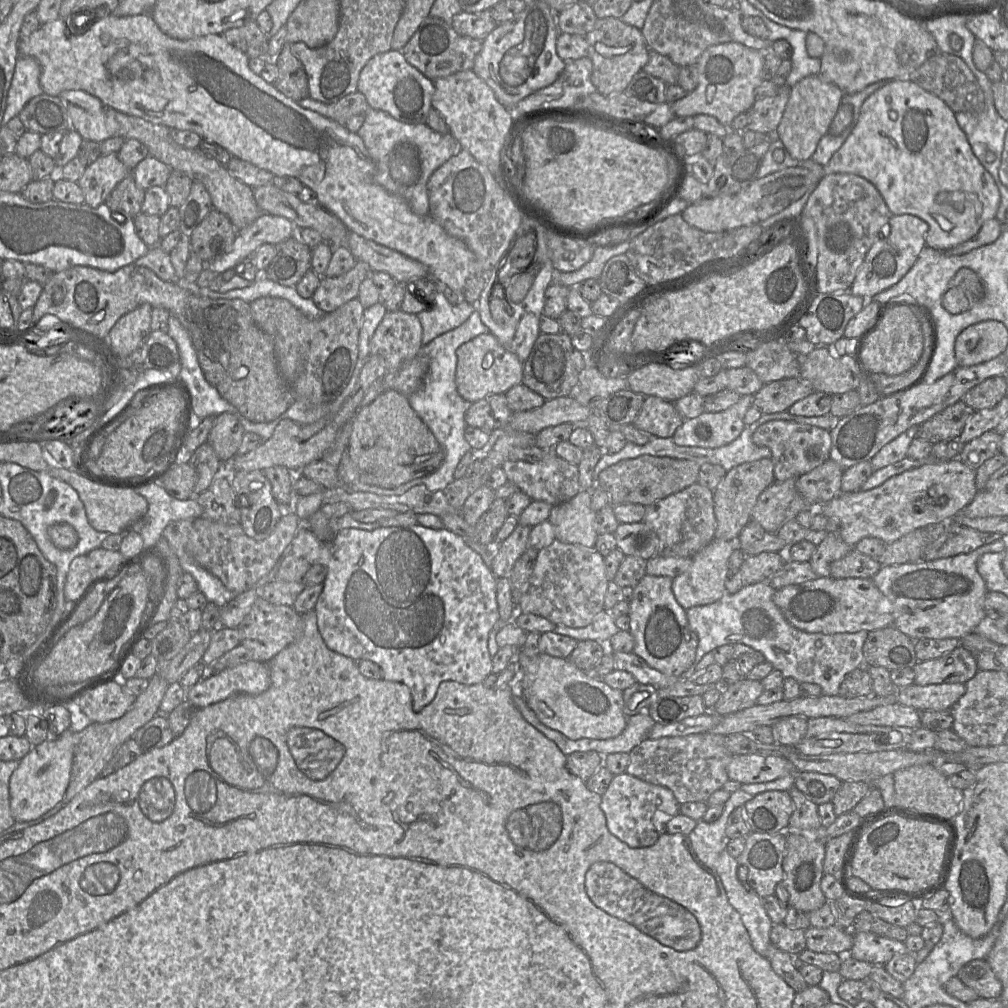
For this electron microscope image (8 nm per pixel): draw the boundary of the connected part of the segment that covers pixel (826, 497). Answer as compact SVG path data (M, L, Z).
M828 459L813 470L796 478L797 491L809 503L818 506L824 504L841 492L844 469Z

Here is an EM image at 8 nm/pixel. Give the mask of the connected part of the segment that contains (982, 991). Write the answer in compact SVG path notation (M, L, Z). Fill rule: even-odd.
M974 959L964 964L959 969L956 977L958 977L966 986L975 990L981 998L1000 998L1002 994L1002 983L986 959Z

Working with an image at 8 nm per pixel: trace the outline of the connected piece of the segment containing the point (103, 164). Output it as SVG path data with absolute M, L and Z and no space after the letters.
M116 153L98 157L86 166L77 182L83 191L85 203L92 208L104 204L116 185L129 175L130 171Z

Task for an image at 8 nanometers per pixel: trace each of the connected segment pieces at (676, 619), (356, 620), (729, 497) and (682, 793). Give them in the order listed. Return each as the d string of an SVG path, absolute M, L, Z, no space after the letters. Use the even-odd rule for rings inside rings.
M645 575L634 587L629 602L629 632L635 639L633 653L650 667L668 676L681 676L695 661L699 639L689 625L686 610L676 600L672 578Z
M415 524L372 530L343 528L332 540L320 541L307 526L301 526L287 552L327 568L323 590L314 607L326 645L356 661L373 661L382 669L382 679L405 684L411 691L415 711L433 701L443 681L473 685L483 683L492 673L488 638L499 621L498 578L462 536L446 528Z
M771 458L745 462L726 471L713 491L714 514L717 522L715 538L736 541L742 529L752 520L752 512L760 494L775 482Z
M713 732L646 739L630 752L626 772L645 782L671 790L680 803L705 802L729 780L727 765L733 754L725 746L725 735Z

